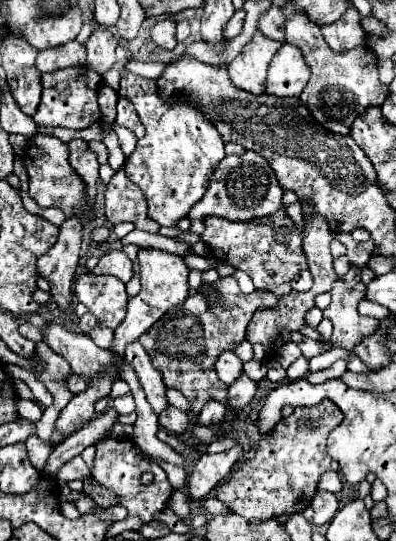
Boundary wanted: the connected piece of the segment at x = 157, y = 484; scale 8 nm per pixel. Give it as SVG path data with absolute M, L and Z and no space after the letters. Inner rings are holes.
M108 438L108 440L100 440L96 444L96 456L94 456L94 466L92 466L92 478L108 488L110 492L116 494L118 498L118 506L124 506L128 510L128 516L138 516L144 524L148 524L150 520L154 520L154 516L166 508L174 488L168 482L166 472L162 470L162 466L158 462L152 462L144 456L144 452L132 444L130 450L126 450L126 440L122 438ZM144 472L152 472L154 474L154 482L144 486L140 482L140 476Z

